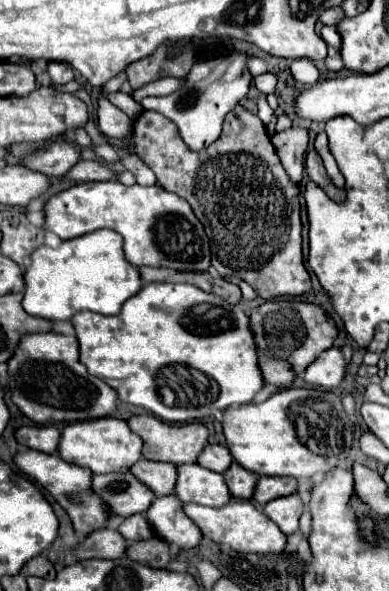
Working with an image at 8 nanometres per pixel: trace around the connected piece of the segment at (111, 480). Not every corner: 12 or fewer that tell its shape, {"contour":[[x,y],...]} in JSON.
{"contour":[[131,473],[93,475],[111,515],[145,513],[155,497]]}

